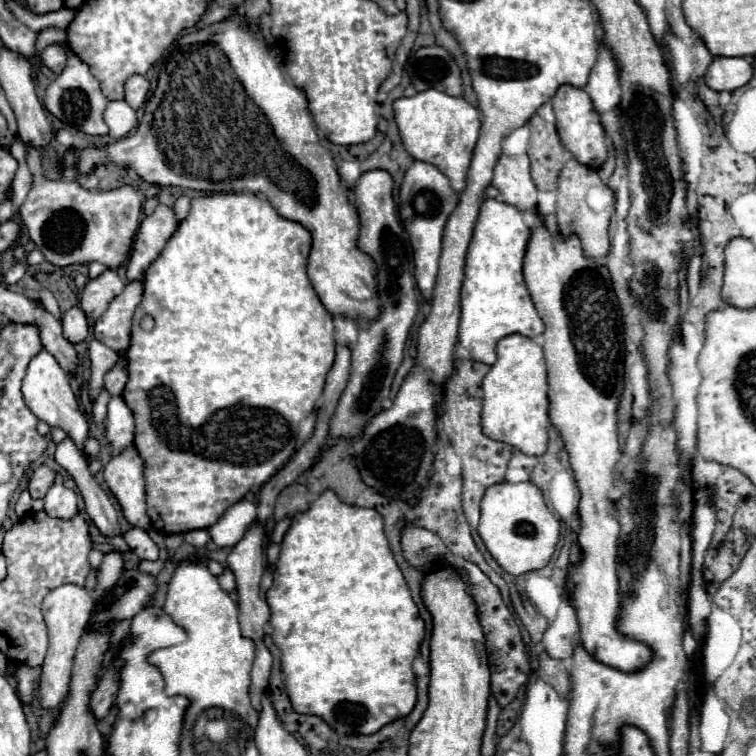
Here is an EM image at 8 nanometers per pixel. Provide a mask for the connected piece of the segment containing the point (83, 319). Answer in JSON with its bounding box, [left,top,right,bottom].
[61,307,89,343]

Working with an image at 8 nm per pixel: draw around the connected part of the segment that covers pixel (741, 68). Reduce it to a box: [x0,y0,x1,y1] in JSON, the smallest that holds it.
[705,57,753,91]

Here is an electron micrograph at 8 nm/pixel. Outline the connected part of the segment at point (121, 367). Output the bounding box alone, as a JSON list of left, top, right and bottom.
[105,351,127,395]

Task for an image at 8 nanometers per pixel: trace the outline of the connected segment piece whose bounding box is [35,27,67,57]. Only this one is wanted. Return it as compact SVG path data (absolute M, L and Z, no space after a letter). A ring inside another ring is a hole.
M45 27L39 37L37 37L37 43L35 43L35 57L51 43L59 43L59 41L65 41L67 35L63 29L57 29L57 27Z

